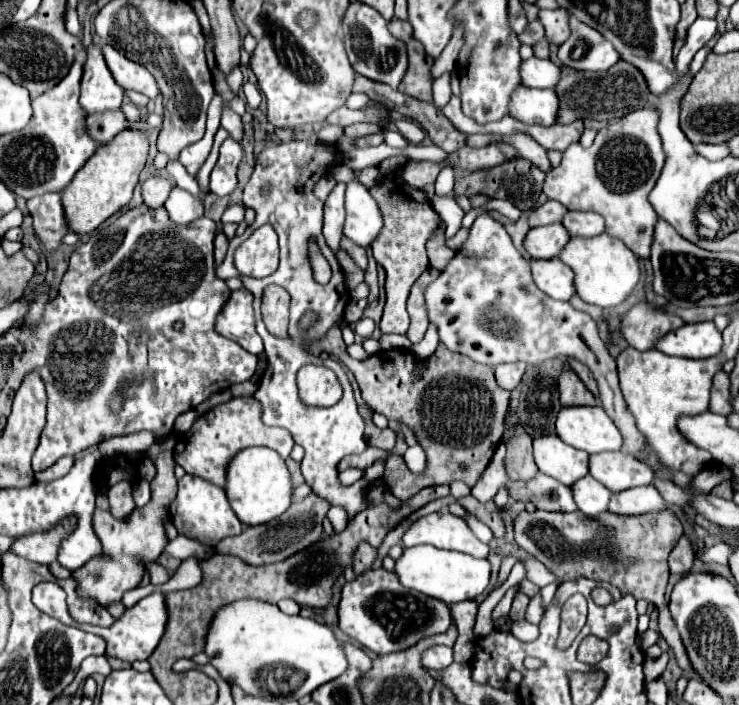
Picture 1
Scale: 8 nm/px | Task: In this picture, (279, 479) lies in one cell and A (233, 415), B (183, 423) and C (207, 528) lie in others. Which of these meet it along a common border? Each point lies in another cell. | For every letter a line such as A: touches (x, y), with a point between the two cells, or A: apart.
A: touches (250, 447)
B: apart
C: touches (232, 509)

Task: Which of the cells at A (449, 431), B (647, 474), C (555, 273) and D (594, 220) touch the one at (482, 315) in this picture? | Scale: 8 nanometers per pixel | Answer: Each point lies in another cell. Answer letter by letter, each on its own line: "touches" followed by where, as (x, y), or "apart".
A: touches (465, 355)
B: touches (631, 454)
C: touches (540, 289)
D: apart

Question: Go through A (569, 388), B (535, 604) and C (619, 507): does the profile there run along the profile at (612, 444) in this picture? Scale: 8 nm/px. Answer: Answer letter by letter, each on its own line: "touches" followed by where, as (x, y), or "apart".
A: touches (580, 405)
B: apart
C: apart

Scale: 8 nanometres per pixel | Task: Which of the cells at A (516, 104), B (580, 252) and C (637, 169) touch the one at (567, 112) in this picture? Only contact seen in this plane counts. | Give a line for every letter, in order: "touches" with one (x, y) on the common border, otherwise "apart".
A: touches (559, 104)
B: apart
C: touches (628, 113)

